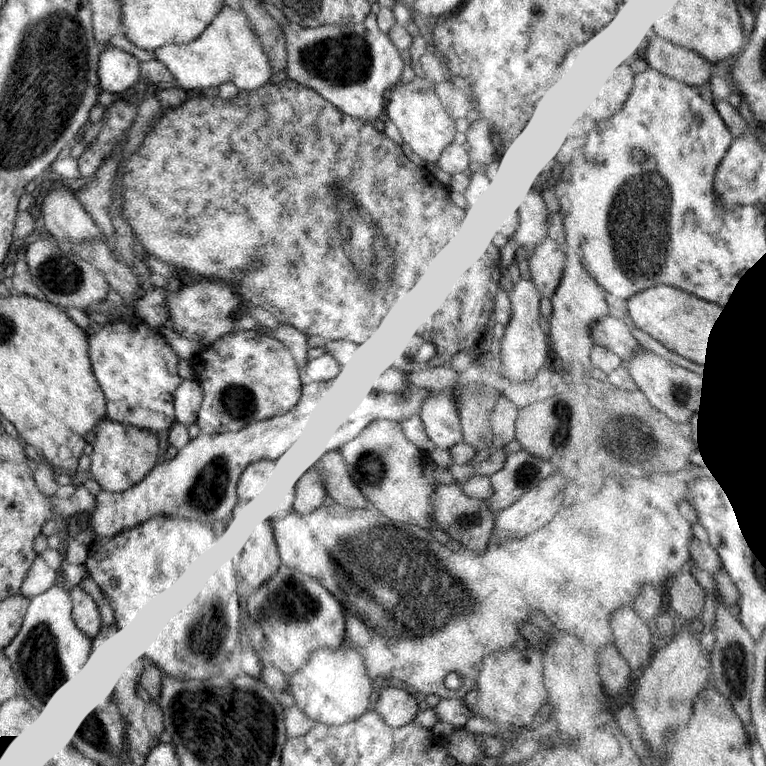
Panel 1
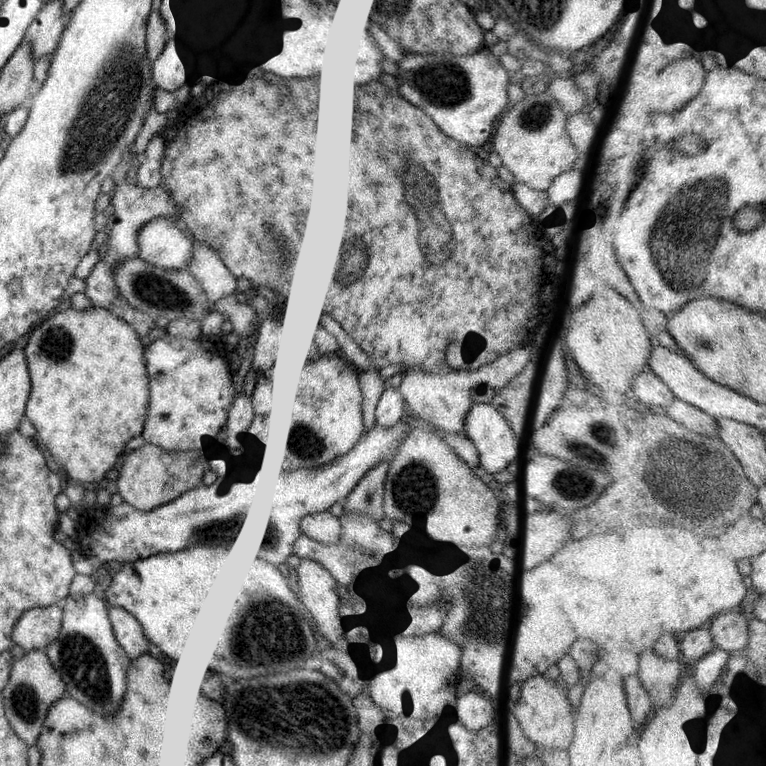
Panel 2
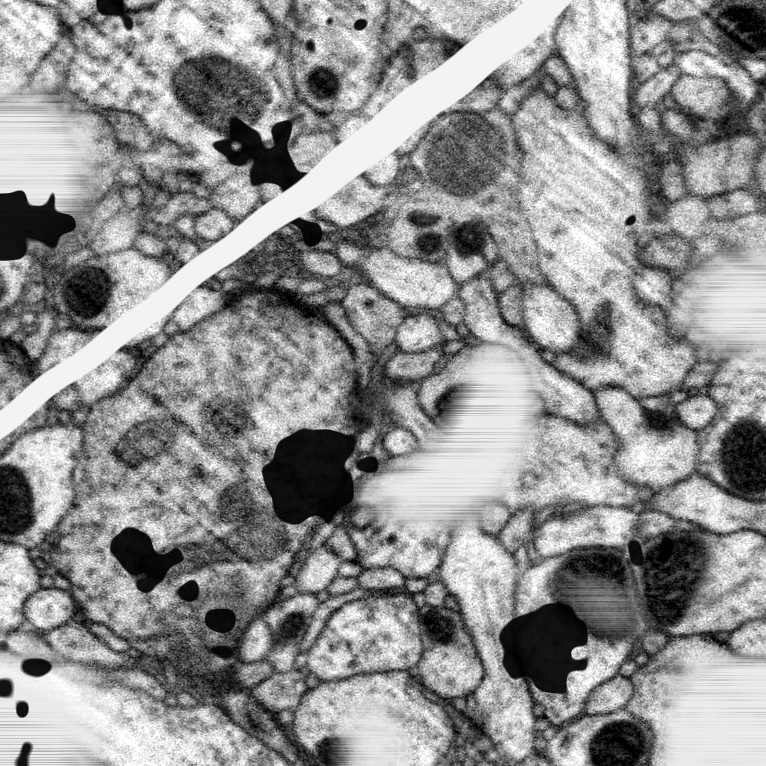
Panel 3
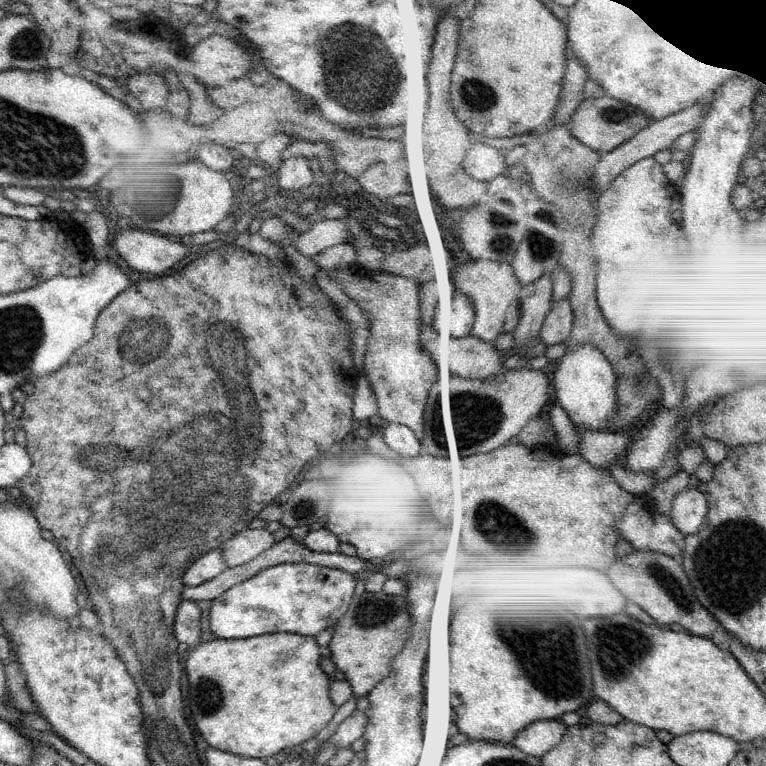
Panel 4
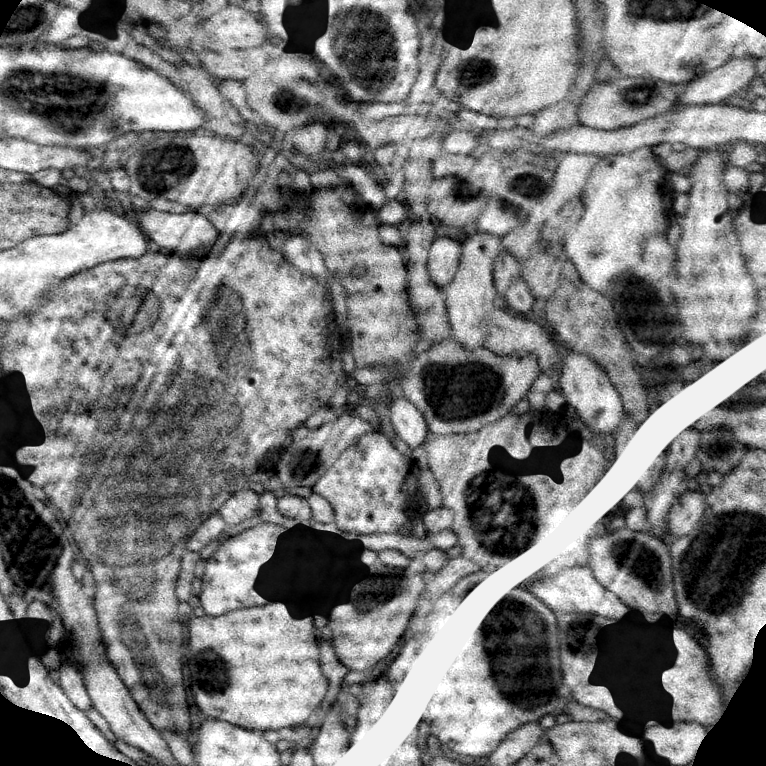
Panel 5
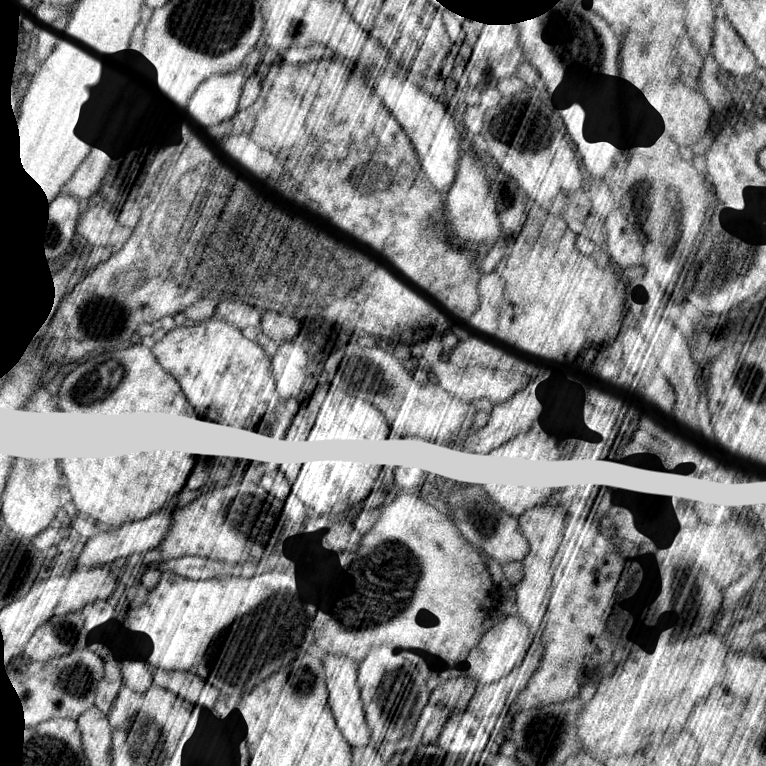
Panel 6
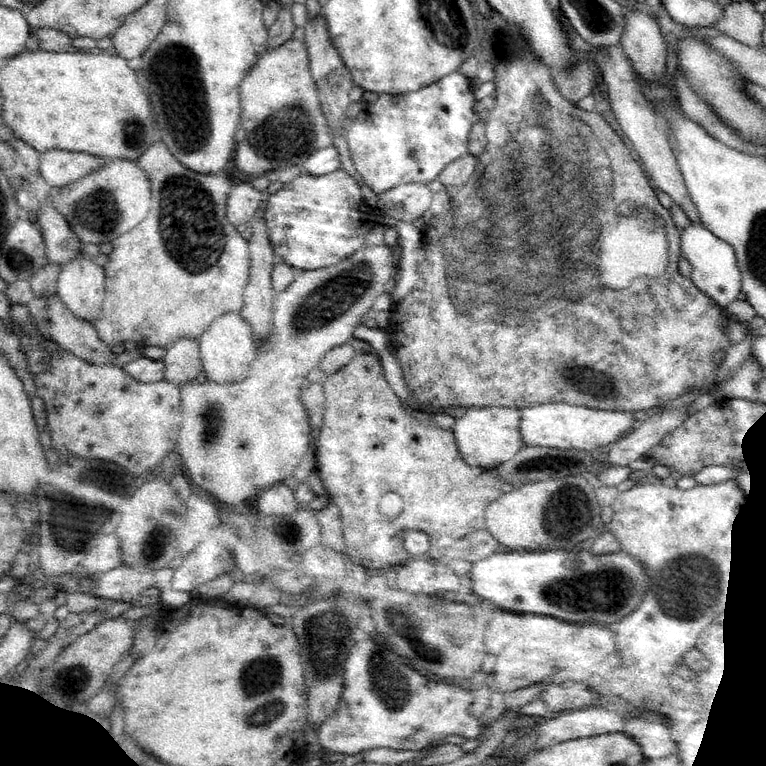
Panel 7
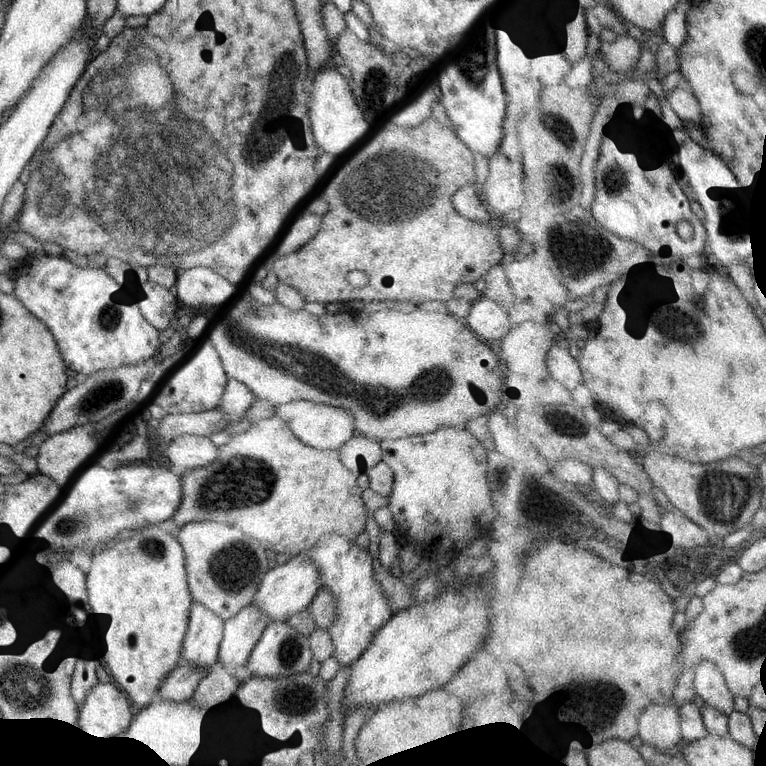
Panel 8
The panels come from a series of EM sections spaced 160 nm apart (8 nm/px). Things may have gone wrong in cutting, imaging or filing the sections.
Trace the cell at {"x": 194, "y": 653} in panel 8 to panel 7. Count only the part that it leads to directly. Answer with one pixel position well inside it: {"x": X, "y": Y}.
{"x": 59, "y": 167}

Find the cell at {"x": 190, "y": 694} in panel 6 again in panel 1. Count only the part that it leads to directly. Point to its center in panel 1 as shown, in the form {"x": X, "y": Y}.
{"x": 86, "y": 616}

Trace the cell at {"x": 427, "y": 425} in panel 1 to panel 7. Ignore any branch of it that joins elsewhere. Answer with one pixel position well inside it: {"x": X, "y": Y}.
{"x": 279, "y": 500}

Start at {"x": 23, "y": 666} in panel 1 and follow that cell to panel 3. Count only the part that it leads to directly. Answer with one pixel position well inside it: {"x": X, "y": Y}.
{"x": 613, "y": 746}

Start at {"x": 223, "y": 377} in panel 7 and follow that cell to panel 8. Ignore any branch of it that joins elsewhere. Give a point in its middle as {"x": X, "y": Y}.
{"x": 327, "y": 429}

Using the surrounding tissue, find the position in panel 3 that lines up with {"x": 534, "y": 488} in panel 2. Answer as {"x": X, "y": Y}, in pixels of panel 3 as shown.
{"x": 480, "y": 282}

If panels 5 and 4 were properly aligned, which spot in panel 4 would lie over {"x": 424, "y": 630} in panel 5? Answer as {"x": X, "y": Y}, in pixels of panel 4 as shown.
{"x": 460, "y": 645}

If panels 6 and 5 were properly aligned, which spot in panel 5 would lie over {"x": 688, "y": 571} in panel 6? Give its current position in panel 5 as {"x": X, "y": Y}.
{"x": 627, "y": 233}

